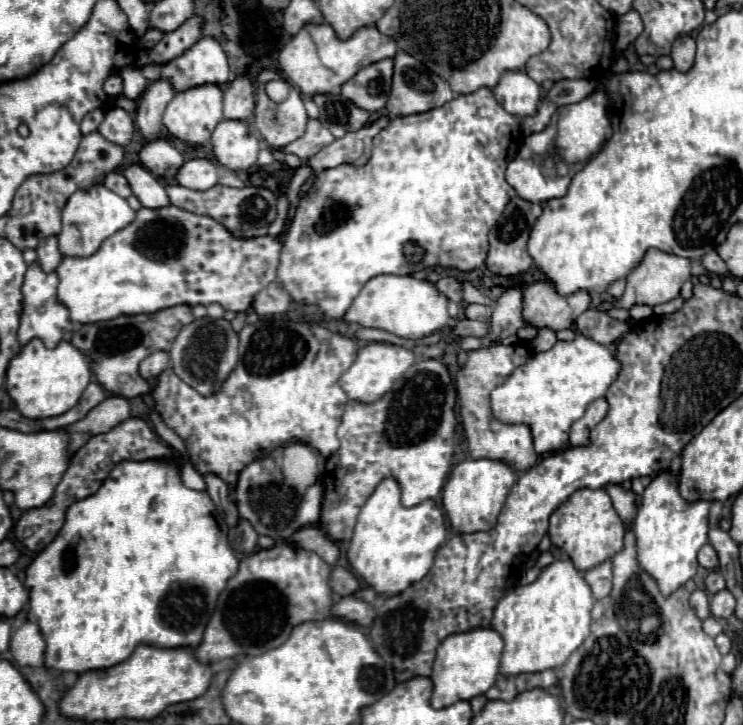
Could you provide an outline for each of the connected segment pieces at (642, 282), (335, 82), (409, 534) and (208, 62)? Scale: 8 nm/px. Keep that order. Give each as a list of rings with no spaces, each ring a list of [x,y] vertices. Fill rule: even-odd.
[[[648,250],[648,254],[644,254],[644,258],[640,260],[640,266],[636,266],[636,270],[632,270],[632,274],[628,274],[628,284],[626,284],[626,292],[620,300],[614,303],[603,302],[597,309],[606,312],[613,307],[630,308],[634,304],[648,304],[648,306],[656,306],[662,302],[668,302],[672,298],[676,298],[680,294],[682,284],[690,278],[690,260],[688,258],[680,258],[676,254],[668,254],[662,250]]]
[[[322,22],[320,26],[304,26],[280,52],[280,66],[290,82],[294,82],[304,94],[326,94],[336,92],[346,80],[350,80],[360,68],[370,66],[384,58],[394,58],[398,46],[392,38],[380,34],[376,26],[364,26],[352,34],[348,40],[336,38],[336,32],[330,24]]]
[[[384,478],[358,514],[348,548],[348,560],[354,572],[380,596],[392,596],[428,574],[444,538],[446,522],[442,508],[434,500],[420,502],[412,508],[402,506],[400,484],[394,478]]]
[[[212,36],[200,38],[182,56],[170,60],[162,70],[162,78],[168,78],[178,92],[202,84],[222,86],[228,82],[228,76],[228,56],[222,44]]]

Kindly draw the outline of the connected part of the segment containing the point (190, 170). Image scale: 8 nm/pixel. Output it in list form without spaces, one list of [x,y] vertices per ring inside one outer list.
[[[204,158],[188,160],[176,174],[176,182],[190,190],[208,190],[218,184],[218,168]]]

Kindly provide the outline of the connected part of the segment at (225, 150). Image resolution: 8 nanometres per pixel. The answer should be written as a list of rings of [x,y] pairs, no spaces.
[[[224,118],[216,126],[212,134],[212,146],[214,146],[214,156],[224,168],[240,172],[248,170],[256,162],[260,144],[258,138],[252,136],[248,130],[252,130],[248,122],[228,120],[228,118]]]

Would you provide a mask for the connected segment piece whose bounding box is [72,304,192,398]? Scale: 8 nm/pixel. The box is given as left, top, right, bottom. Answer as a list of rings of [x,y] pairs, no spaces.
[[[182,304],[182,306],[158,310],[154,314],[118,316],[106,322],[84,324],[74,332],[72,344],[90,356],[92,372],[106,390],[124,398],[134,398],[134,396],[150,392],[150,384],[142,380],[138,374],[138,364],[156,350],[168,352],[180,328],[192,322],[190,314],[192,314],[192,308]]]

